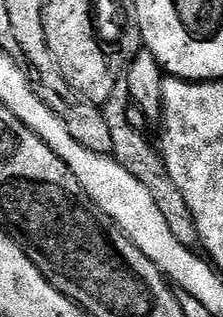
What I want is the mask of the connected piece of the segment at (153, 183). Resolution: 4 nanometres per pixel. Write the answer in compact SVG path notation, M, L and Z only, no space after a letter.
M119 84L114 92L111 92L111 98L105 102L103 107L104 118L110 126L112 138L112 157L117 163L121 164L131 176L143 184L147 192L154 197L155 204L158 205L159 212L166 217L167 224L170 225L171 232L175 235L175 240L179 244L193 248L201 241L197 225L194 222L194 216L183 200L183 194L171 180L166 172L164 157L161 152L147 140L145 134L135 132L131 124L127 121L127 108L132 105L130 93L124 84Z

